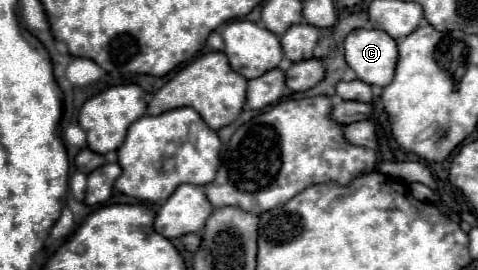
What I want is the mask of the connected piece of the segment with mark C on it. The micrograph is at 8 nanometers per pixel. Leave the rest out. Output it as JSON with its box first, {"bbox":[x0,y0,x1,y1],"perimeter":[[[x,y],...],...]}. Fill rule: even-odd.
{"bbox":[345,29,397,87],"perimeter":[[[357,29],[345,39],[347,65],[369,85],[385,87],[393,81],[397,41],[381,29]]]}

